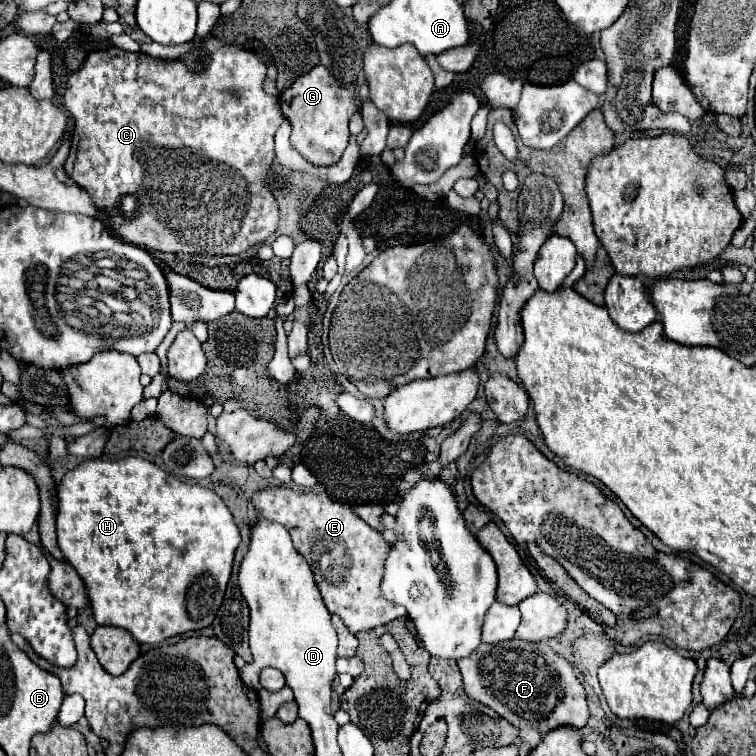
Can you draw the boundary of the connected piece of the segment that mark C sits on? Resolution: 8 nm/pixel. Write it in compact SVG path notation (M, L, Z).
M208 41L202 49L202 69L190 71L186 69L184 61L164 61L154 59L142 51L130 53L118 47L110 47L104 51L94 51L88 55L86 63L70 75L68 89L63 94L64 105L74 117L74 133L72 133L72 149L64 163L66 175L88 191L94 205L108 213L112 219L120 217L120 201L124 195L134 195L138 199L138 211L134 217L128 217L128 229L112 229L112 233L126 241L134 243L138 247L150 249L150 251L162 251L162 253L196 253L196 255L208 255L208 257L220 257L220 255L238 255L246 249L264 243L278 227L280 221L280 209L270 193L270 167L274 161L274 133L284 121L284 115L278 107L278 97L272 97L264 91L262 83L266 79L266 65L260 61L255 52L242 49L240 45L224 45L220 41Z

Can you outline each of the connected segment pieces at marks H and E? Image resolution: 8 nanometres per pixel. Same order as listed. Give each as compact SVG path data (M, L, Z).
M142 457L86 459L58 485L58 545L88 587L92 615L98 625L114 625L132 633L138 643L160 643L168 637L212 625L232 573L240 531L224 501L208 487L190 485Z
M270 487L264 489L260 493L254 495L254 507L258 509L258 517L282 523L294 541L294 547L298 549L300 555L306 555L306 561L312 563L312 571L316 577L316 585L322 593L322 599L328 607L328 611L332 615L338 615L344 625L352 631L352 633L360 633L360 631L370 631L374 627L386 625L398 617L406 615L406 609L400 605L392 605L386 599L382 599L380 595L380 581L384 575L384 559L388 553L388 543L384 541L384 537L372 529L368 523L364 523L348 505L332 501L326 493L296 493L292 489L286 487Z

